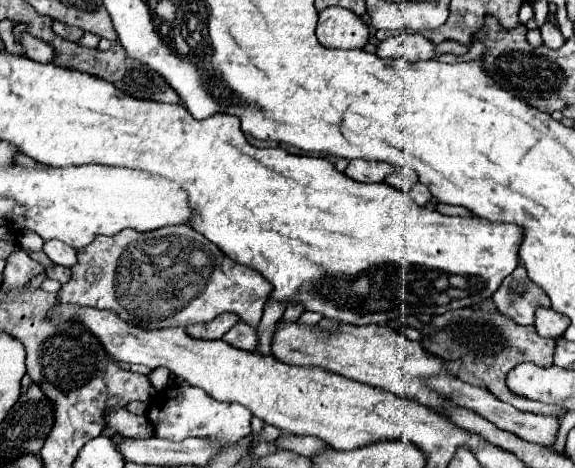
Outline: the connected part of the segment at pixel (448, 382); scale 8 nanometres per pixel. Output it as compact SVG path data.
M439 375L439 377L427 377L427 387L431 391L437 391L441 397L447 397L449 401L453 401L455 405L463 407L463 409L469 409L481 417L485 417L487 421L491 421L493 425L497 425L499 429L503 431L509 431L513 435L517 435L519 439L525 439L529 443L537 443L537 445L543 445L543 447L551 447L557 439L557 433L559 433L559 417L555 415L537 415L537 413L525 413L525 411L519 411L503 401L499 401L495 395L491 395L487 389L479 389L479 387L471 387L463 381L459 381L457 377L451 377L451 375Z

